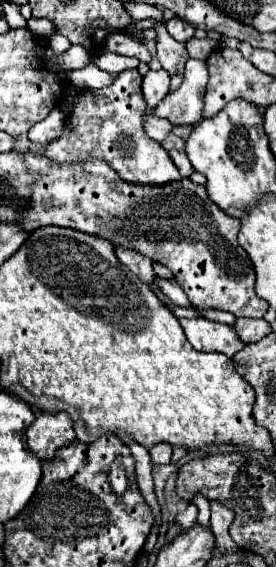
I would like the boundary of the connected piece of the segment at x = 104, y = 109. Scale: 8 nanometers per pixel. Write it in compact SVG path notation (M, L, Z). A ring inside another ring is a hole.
M125 69L115 75L109 87L81 91L73 99L61 137L47 145L47 157L57 161L81 161L87 155L103 157L129 183L159 185L179 179L181 175L167 151L145 135L141 115L147 109L147 103L141 93L141 81L143 77L137 69Z

